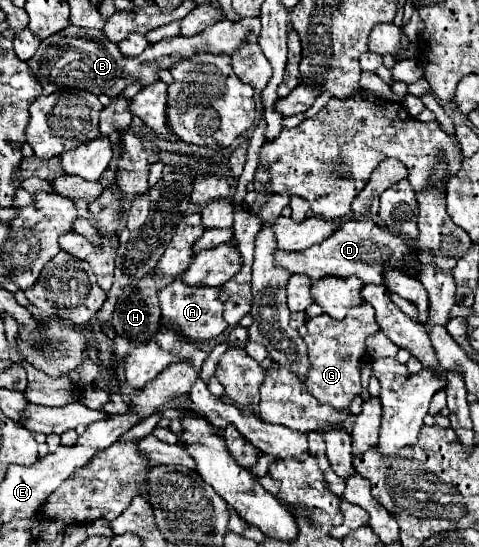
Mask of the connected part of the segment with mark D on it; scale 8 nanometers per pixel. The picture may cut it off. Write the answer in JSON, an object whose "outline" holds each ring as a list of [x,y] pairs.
{"outline":[[[349,220],[343,226],[339,226],[329,238],[325,238],[319,244],[313,244],[307,250],[301,252],[287,252],[287,250],[277,250],[273,254],[275,266],[281,266],[289,270],[291,274],[305,274],[311,278],[311,282],[317,282],[325,276],[357,276],[363,282],[373,282],[373,284],[383,284],[381,272],[389,266],[401,268],[401,252],[405,252],[407,242],[383,228],[379,228],[373,220]]]}

